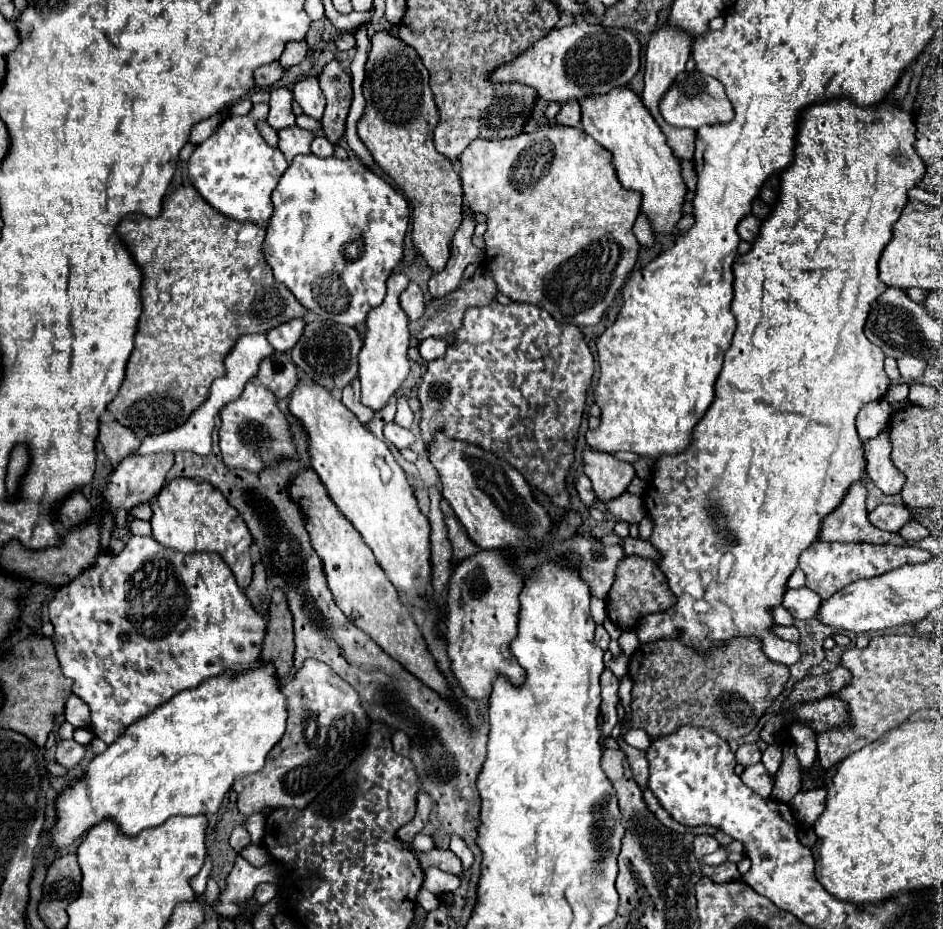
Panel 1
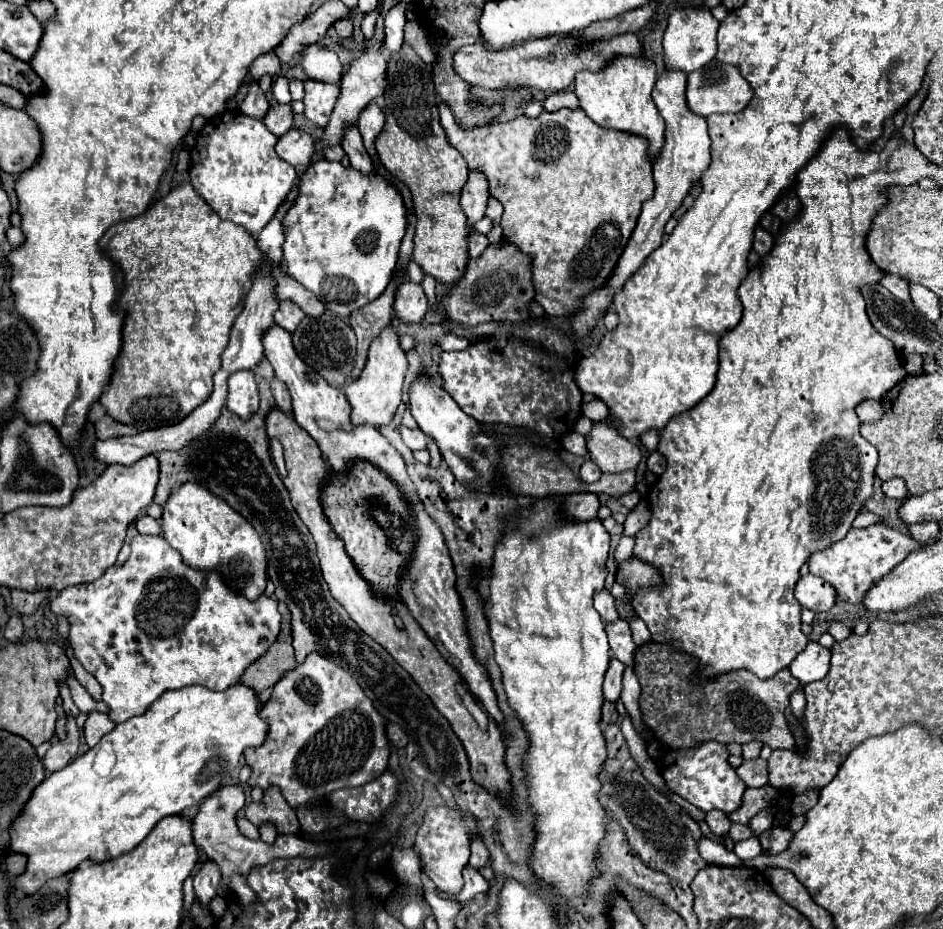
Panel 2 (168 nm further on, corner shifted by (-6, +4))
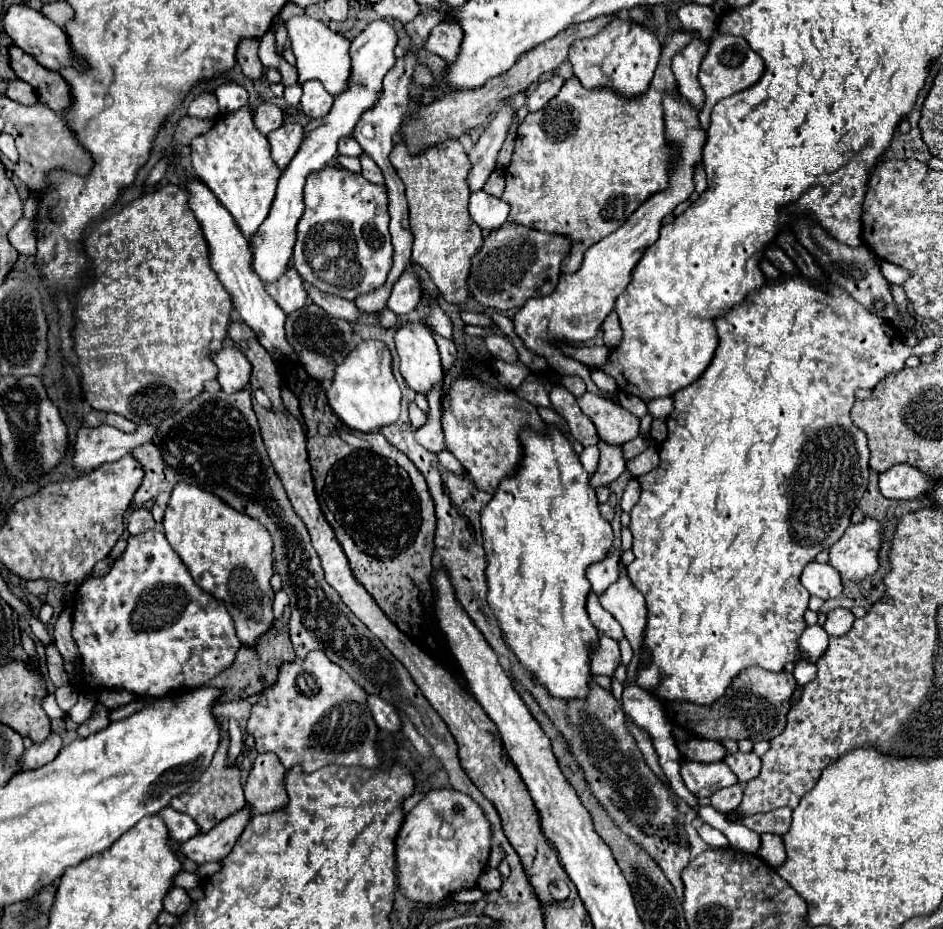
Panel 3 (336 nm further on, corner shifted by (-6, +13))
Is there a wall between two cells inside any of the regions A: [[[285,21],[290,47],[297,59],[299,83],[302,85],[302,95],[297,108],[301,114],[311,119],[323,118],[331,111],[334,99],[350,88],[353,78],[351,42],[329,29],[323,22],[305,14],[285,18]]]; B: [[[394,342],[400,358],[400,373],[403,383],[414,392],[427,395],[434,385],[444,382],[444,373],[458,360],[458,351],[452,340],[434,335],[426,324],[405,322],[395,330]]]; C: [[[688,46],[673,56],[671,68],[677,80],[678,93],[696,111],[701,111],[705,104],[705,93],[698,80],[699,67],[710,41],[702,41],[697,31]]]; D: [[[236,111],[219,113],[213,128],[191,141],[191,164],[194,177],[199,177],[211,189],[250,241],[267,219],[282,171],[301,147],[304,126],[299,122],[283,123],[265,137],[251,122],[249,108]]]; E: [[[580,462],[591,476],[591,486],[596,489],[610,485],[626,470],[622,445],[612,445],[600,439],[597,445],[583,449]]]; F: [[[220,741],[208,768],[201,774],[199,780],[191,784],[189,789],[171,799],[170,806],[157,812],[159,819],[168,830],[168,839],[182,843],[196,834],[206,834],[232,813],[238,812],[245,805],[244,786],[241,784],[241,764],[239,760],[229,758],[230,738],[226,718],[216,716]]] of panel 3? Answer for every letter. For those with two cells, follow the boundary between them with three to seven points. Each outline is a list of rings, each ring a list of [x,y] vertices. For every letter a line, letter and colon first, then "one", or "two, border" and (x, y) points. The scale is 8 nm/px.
A: two, border (301, 84), (307, 80), (316, 79), (334, 98)
B: two, border (435, 336), (434, 342), (439, 352), (441, 369), (444, 372)
C: one
D: two, border (266, 136), (269, 144), (270, 158), (282, 170)
E: two, border (596, 445), (599, 451), (599, 458), (597, 467), (591, 476)
F: two, border (169, 806), (187, 815), (196, 824), (200, 832)

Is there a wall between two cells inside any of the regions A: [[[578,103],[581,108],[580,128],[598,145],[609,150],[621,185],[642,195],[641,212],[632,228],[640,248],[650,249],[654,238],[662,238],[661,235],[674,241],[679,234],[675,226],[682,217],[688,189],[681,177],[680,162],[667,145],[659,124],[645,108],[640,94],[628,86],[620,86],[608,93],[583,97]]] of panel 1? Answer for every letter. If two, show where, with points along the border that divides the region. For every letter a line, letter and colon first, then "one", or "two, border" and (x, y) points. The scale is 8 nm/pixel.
A: two, border (641, 212), (649, 220), (652, 230), (657, 236)

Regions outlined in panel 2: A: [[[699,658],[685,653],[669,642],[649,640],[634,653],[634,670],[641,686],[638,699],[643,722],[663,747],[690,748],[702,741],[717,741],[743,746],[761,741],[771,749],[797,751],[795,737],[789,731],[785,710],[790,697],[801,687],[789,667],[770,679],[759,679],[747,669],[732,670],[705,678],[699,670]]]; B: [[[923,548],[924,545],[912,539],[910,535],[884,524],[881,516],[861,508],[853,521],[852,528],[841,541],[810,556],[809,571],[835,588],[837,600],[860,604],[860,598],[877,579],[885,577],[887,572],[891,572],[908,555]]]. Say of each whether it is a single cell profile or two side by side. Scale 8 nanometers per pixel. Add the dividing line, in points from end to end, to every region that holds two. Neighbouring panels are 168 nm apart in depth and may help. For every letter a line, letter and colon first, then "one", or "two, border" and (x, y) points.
A: one
B: two, border (883, 523), (873, 524), (864, 528), (852, 528)

